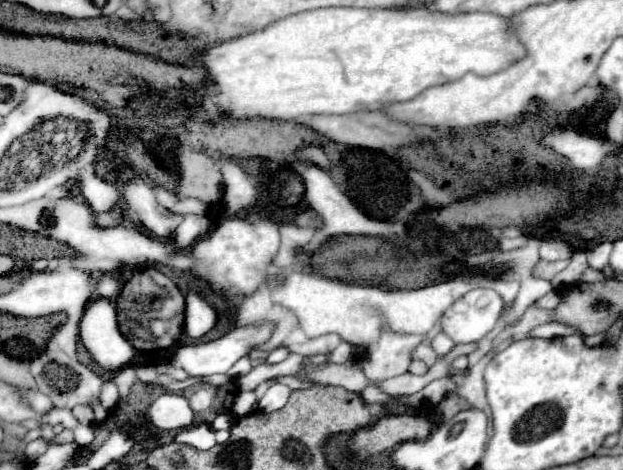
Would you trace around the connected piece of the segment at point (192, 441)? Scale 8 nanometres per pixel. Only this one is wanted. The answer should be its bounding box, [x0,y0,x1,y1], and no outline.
[176,425,216,451]

